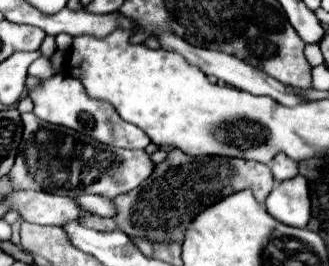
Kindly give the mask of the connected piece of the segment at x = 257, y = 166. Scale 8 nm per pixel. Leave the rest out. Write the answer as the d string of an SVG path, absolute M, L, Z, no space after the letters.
M170 150L168 158L154 168L152 176L146 180L146 188L136 188L128 194L120 194L116 204L116 224L128 236L140 236L150 242L184 242L184 232L190 222L212 206L216 200L240 192L252 190L254 198L262 204L274 188L272 172L266 164L242 160L242 158L224 158L224 156L200 156L192 158L182 150Z

